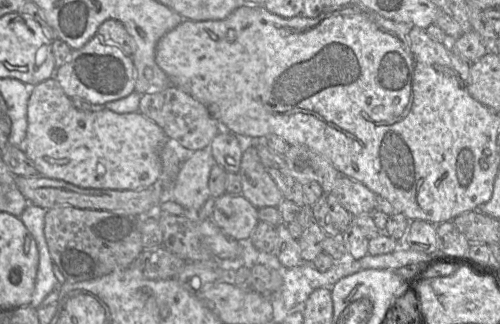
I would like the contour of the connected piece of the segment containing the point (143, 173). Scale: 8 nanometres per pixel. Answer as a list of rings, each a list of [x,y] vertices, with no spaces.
[[[53,76],[32,87],[27,120],[26,138],[18,147],[44,177],[63,180],[80,188],[113,190],[146,189],[161,177],[160,149],[168,137],[139,111],[79,110]]]

